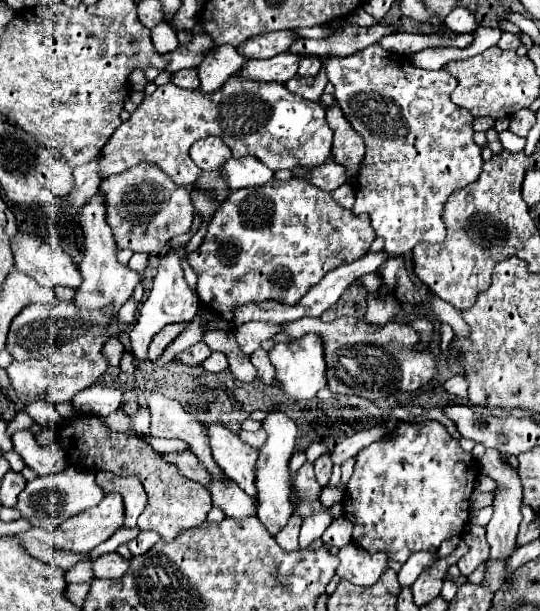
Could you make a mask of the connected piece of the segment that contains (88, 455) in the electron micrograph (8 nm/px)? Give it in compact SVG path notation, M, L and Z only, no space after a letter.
M77 415L67 419L65 423L59 423L53 429L43 429L35 435L37 443L41 447L59 447L65 451L71 465L89 469L89 471L111 471L117 475L135 475L147 495L147 507L141 513L137 525L145 531L151 529L161 535L161 539L171 541L181 533L181 529L191 529L197 525L203 525L211 505L211 493L203 485L197 485L197 481L189 481L183 477L177 469L177 465L165 461L165 455L157 453L145 439L137 435L117 433L111 431L105 425L103 417L97 415Z

